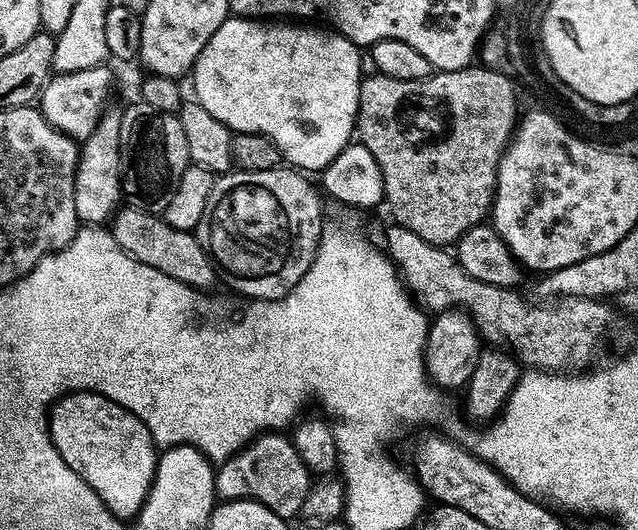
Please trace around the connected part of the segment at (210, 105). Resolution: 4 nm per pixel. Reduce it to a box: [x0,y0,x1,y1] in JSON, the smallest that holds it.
[191,16,363,172]

